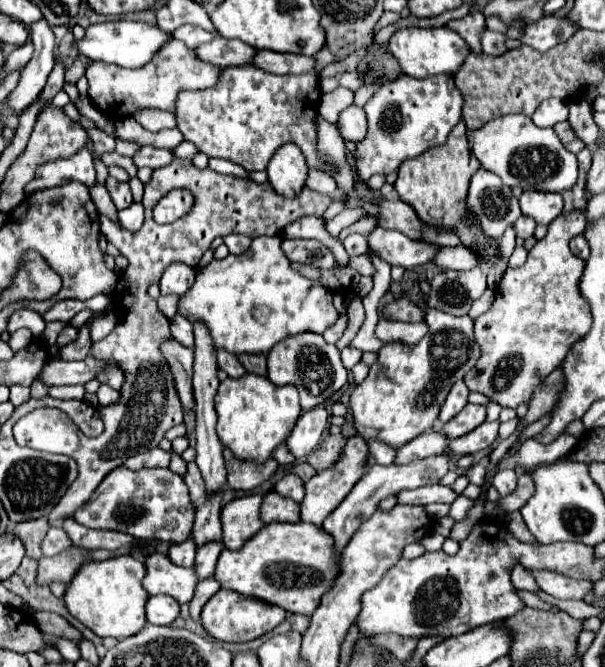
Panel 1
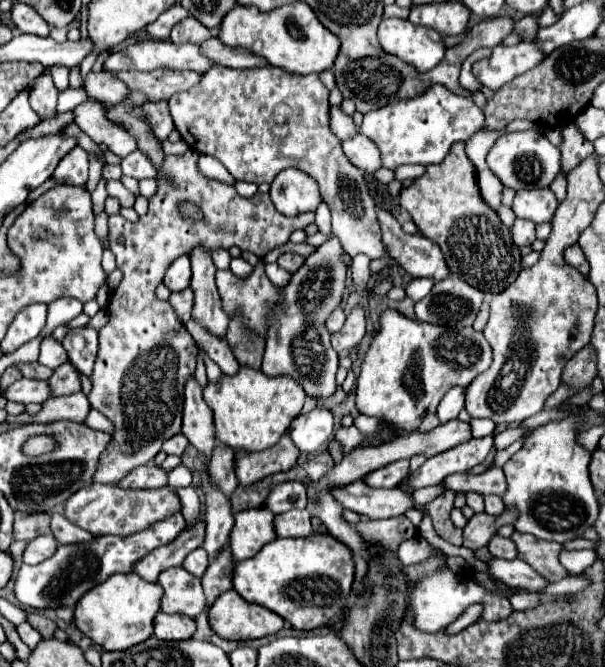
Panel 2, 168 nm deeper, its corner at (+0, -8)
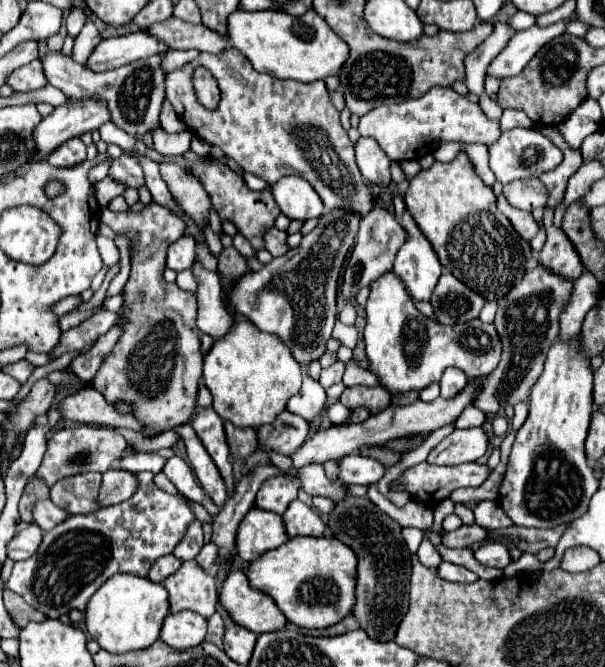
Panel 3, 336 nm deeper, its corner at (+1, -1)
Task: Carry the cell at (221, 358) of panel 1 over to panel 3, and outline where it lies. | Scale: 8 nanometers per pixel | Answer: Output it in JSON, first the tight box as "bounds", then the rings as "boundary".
{"bounds":[192,259,232,337],"boundary":[[[198,259],[192,265],[194,277],[198,281],[196,299],[198,299],[198,329],[200,333],[208,333],[210,337],[222,337],[230,331],[232,317],[228,315],[222,303],[222,287],[218,271],[206,269]]]}

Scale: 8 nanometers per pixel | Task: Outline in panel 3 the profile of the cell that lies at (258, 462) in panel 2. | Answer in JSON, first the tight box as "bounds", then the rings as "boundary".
{"bounds":[258,411,310,455],"boundary":[[[282,411],[274,419],[274,423],[268,423],[266,427],[258,429],[258,439],[264,449],[274,449],[282,455],[292,455],[292,451],[304,443],[308,431],[310,425],[300,415]]]}

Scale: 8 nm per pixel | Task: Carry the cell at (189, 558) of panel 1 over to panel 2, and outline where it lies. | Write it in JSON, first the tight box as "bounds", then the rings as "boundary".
{"bounds":[183,548,209,578],"boundary":[[[203,548],[193,550],[193,552],[185,558],[185,562],[183,562],[183,568],[185,568],[187,572],[191,572],[193,576],[197,576],[197,578],[201,578],[201,576],[205,574],[207,566],[209,566],[209,560],[207,560],[207,554],[205,554]]]}

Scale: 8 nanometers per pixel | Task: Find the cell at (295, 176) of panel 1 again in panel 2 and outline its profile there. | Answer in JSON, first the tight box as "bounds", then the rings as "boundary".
{"bounds":[269,168,321,216],"boundary":[[[297,168],[281,170],[271,182],[269,194],[275,208],[285,216],[297,216],[309,210],[315,212],[321,202],[317,182]]]}

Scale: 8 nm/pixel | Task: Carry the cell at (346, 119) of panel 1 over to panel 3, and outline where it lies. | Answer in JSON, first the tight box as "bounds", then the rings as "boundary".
{"bounds":[356,137,392,187],"boundary":[[[360,137],[360,141],[356,143],[356,163],[368,183],[378,187],[388,187],[392,183],[390,159],[374,139]]]}

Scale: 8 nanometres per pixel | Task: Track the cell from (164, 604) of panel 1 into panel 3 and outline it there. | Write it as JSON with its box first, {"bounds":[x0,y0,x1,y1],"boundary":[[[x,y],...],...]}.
{"bounds":[160,611,206,651],"boundary":[[[194,611],[170,613],[164,621],[160,639],[172,649],[186,651],[204,641],[206,635],[206,619]]]}

